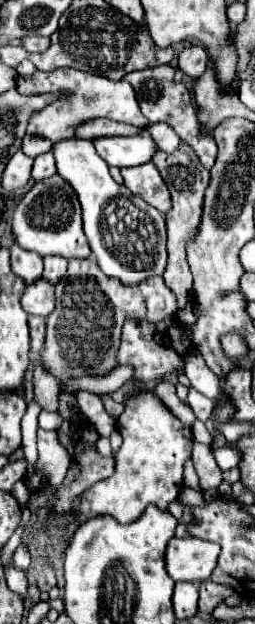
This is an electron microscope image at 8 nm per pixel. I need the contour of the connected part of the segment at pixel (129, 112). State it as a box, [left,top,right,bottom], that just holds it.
[16,69,148,143]

